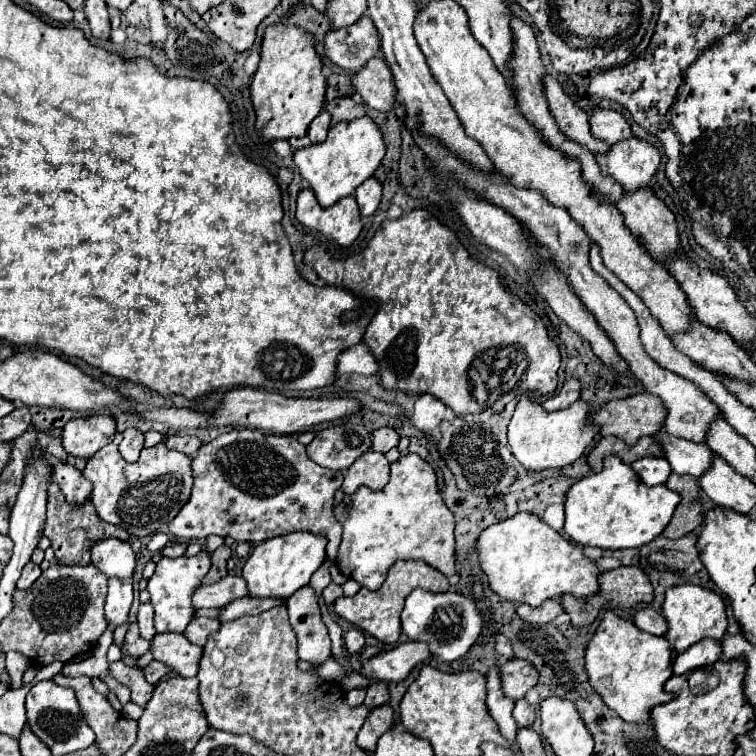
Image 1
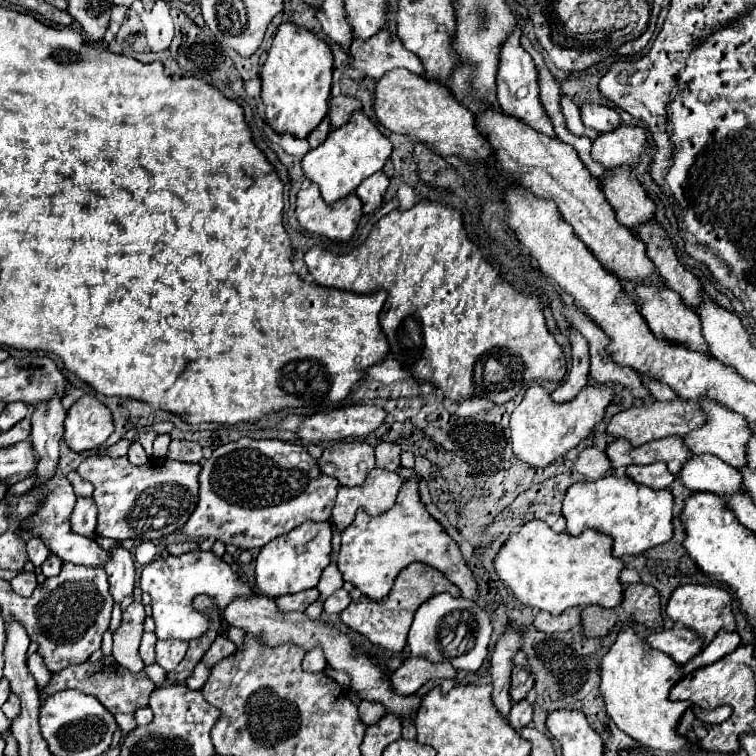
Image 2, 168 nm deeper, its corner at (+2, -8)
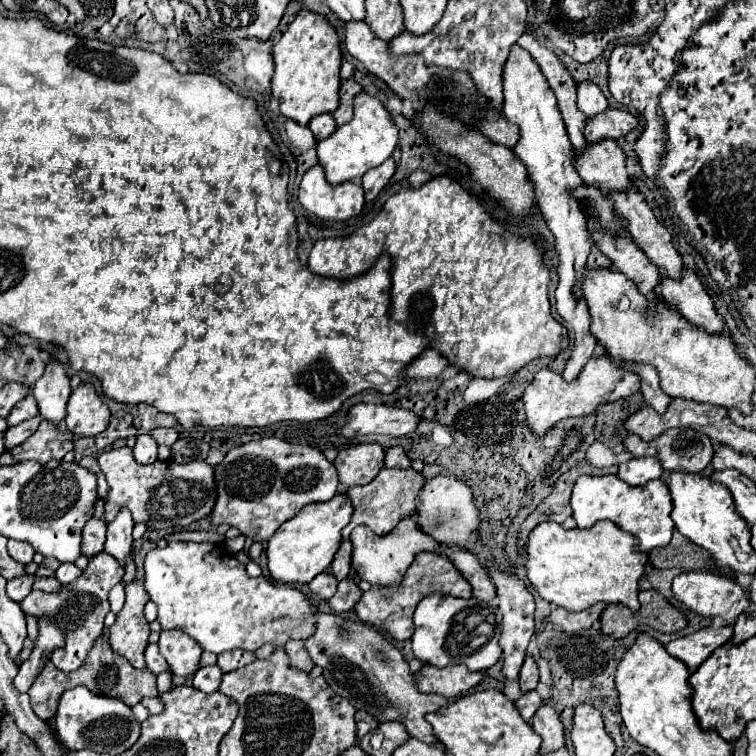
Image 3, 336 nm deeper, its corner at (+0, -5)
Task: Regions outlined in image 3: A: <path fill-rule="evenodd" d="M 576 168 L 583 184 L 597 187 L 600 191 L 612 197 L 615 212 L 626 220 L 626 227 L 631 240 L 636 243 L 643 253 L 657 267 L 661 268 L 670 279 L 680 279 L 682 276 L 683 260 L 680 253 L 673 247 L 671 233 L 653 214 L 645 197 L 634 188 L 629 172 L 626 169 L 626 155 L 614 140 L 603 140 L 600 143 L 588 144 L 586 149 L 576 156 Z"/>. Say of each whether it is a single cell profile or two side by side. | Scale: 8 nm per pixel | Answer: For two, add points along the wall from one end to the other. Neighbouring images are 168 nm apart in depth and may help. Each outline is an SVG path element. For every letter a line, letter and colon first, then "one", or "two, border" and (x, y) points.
A: two, border (634, 189), (627, 193), (617, 191), (609, 191), (607, 193)

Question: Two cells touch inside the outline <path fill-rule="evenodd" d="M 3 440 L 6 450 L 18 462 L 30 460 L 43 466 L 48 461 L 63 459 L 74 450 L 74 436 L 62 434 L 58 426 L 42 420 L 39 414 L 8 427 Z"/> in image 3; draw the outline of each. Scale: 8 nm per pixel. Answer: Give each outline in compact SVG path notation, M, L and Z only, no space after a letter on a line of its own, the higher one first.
M36 415L36 417L31 417L31 419L27 419L15 425L13 427L8 427L3 433L3 440L6 450L17 447L17 445L22 445L24 441L27 440L28 437L31 437L37 428L39 428L39 424L41 424L42 417L40 415Z
M41 420L39 428L31 437L8 452L18 462L30 460L45 466L48 461L63 459L72 450L74 450L72 434L62 434L58 426Z

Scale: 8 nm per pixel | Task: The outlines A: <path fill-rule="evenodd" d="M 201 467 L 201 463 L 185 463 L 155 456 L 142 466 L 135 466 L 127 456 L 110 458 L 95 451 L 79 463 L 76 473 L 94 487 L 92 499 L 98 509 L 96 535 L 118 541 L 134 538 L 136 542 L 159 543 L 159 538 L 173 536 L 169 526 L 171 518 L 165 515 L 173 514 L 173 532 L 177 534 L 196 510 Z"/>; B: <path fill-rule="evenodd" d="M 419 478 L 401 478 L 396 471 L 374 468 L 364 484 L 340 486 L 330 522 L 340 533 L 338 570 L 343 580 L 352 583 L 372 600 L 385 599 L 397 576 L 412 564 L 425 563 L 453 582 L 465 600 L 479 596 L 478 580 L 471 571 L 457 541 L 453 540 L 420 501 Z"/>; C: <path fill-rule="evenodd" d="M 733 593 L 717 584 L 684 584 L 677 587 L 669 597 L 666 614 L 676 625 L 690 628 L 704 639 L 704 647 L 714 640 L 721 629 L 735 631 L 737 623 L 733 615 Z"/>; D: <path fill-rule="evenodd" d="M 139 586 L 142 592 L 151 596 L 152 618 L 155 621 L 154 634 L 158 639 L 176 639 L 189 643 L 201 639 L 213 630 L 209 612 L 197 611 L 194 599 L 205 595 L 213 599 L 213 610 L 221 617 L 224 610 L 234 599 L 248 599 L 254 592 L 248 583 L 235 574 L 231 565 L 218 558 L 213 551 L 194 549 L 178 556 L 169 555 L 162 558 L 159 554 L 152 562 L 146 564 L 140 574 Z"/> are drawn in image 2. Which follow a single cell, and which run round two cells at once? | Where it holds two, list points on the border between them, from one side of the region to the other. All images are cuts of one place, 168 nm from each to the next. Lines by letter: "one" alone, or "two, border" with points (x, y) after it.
A: one
B: two, border (407, 480), (400, 488), (395, 502), (383, 514), (371, 516), (360, 509), (340, 533)
C: one
D: one

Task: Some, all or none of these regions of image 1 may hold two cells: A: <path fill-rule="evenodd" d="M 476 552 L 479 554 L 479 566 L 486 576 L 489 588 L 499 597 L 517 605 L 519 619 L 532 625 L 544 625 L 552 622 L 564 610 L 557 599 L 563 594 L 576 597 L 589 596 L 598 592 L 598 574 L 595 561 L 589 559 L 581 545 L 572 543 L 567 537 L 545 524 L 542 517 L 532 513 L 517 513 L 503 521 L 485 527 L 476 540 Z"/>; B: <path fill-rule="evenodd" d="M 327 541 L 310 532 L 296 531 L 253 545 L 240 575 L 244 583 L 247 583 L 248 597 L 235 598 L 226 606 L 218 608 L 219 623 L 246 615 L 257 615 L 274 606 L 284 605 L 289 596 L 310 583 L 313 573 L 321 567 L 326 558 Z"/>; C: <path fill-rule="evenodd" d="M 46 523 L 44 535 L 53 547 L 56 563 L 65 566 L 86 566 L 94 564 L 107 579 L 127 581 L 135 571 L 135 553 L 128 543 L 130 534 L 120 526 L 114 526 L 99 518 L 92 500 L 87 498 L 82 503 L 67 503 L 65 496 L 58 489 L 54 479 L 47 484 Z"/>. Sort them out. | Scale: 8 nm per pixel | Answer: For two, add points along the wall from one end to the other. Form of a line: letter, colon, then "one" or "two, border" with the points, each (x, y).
A: two, border (556, 598), (546, 598), (535, 607), (526, 603), (519, 603), (517, 605)
B: two, border (248, 597), (279, 598), (284, 600)
C: two, border (127, 543), (114, 537), (103, 538), (90, 550), (91, 563)

